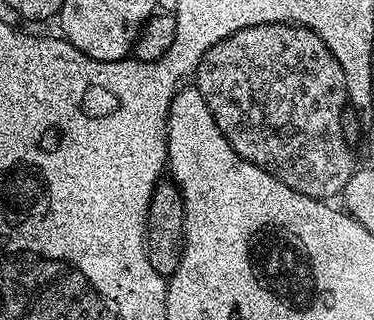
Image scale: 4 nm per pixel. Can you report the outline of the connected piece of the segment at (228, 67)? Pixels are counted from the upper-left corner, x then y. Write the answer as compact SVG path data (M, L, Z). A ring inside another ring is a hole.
M264 24L239 30L223 38L223 42L211 46L211 50L207 50L207 54L199 62L195 73L195 87L203 94L205 105L209 107L215 118L215 126L219 126L223 138L227 138L227 142L233 147L235 154L239 154L239 158L259 166L267 174L271 174L279 182L291 186L291 190L304 196L329 202L334 199L332 196L340 197L344 193L347 182L353 177L355 171L354 149L343 138L343 126L341 125L341 114L347 108L344 74L342 66L328 46L324 44L323 38L319 38L319 34L310 32L307 28L298 28L296 24Z

